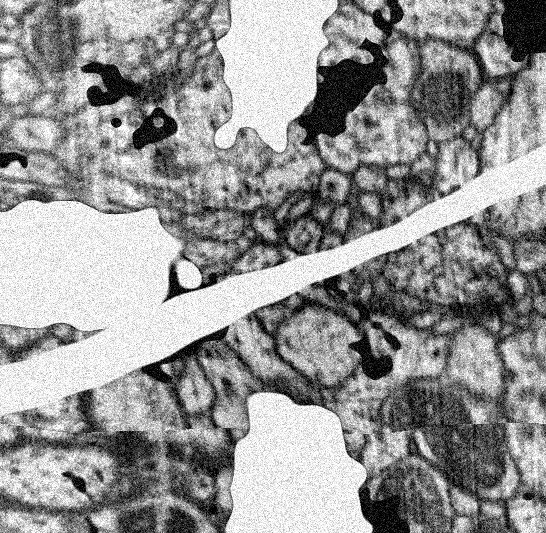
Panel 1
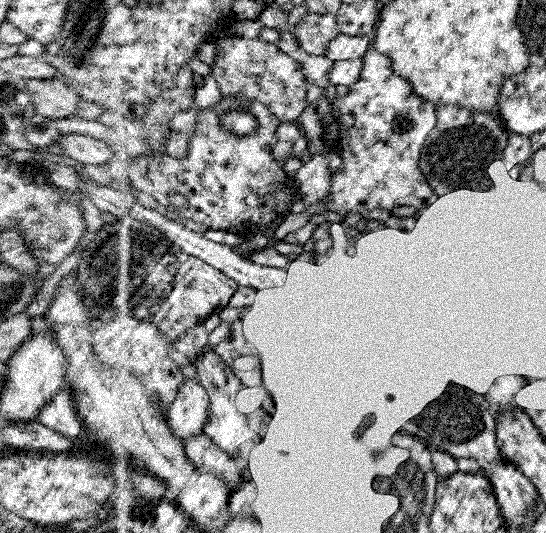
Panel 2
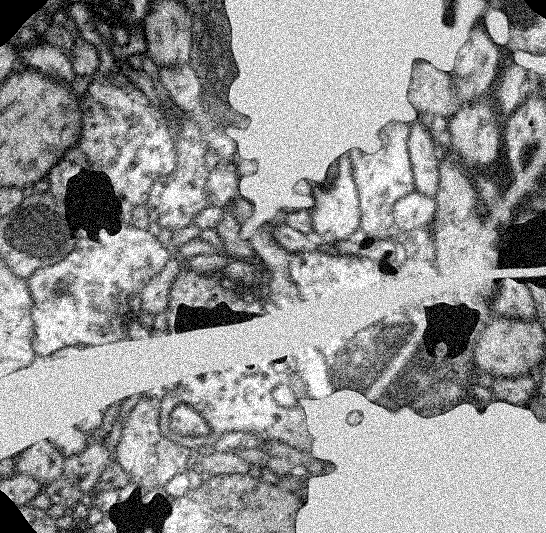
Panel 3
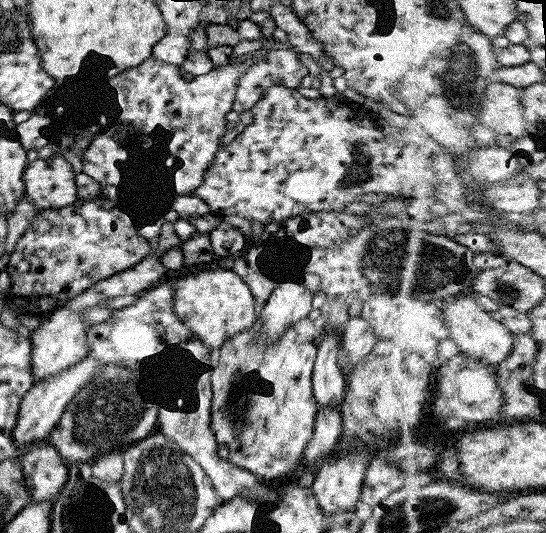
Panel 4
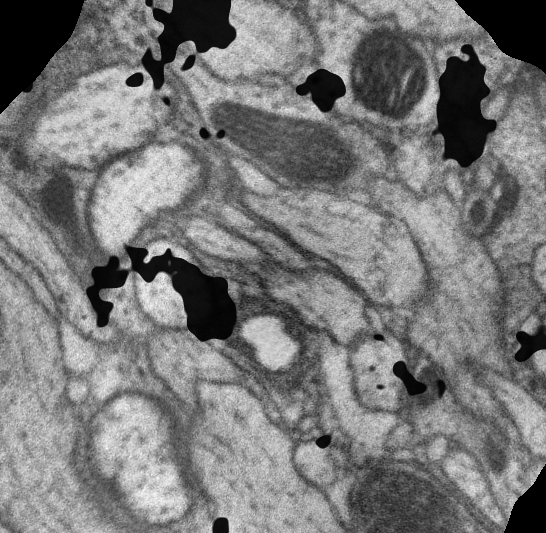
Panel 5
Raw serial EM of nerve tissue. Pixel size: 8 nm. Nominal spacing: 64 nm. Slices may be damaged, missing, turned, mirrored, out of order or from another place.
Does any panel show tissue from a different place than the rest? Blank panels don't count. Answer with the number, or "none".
5

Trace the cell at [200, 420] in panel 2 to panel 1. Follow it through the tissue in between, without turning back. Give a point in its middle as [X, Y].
[196, 393]

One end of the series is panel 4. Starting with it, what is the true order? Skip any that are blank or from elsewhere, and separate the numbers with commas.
4, 1, 3, 2

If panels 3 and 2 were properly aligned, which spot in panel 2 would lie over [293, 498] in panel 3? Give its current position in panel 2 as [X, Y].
[104, 106]

